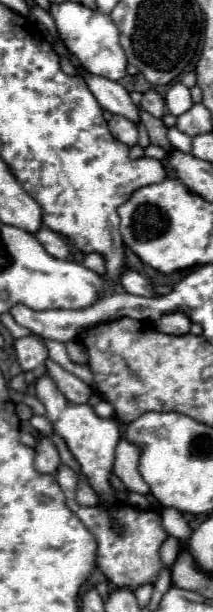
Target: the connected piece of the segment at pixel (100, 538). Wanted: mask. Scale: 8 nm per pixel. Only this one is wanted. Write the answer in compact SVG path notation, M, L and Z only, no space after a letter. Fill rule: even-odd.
M61 466L57 470L55 478L57 478L57 482L59 482L59 486L65 494L67 506L79 516L79 520L95 536L97 546L99 546L97 548L97 566L109 578L109 582L113 582L117 588L129 588L129 590L135 590L143 584L155 584L157 578L159 578L159 572L165 568L165 564L159 558L159 550L161 550L161 544L167 540L167 532L161 526L159 512L155 512L155 510L135 510L127 504L117 506L117 510L113 510L113 512L103 510L101 506L87 508L87 506L77 504L77 500L75 500L77 476L71 468ZM113 520L117 520L123 526L123 534L117 534L111 528Z

